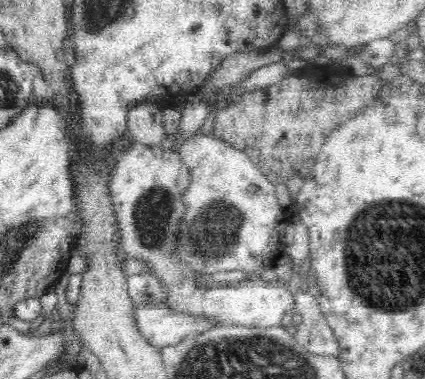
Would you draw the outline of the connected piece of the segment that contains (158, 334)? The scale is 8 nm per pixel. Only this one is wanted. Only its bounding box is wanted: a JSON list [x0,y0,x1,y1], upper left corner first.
[135,303,222,348]

